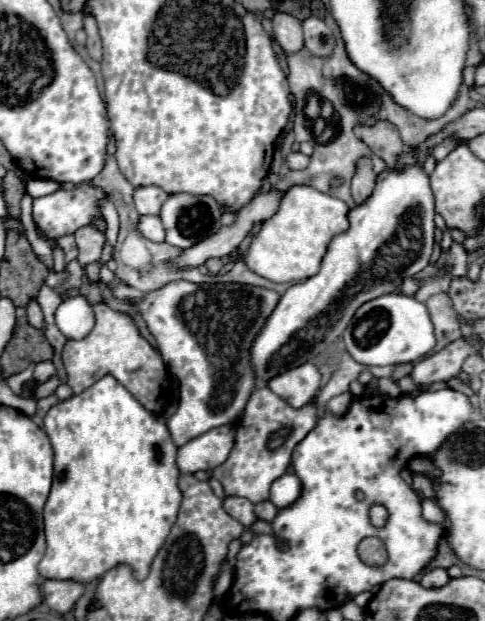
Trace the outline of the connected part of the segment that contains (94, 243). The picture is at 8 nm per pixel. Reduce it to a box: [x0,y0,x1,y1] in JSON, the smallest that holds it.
[76,234,104,266]

